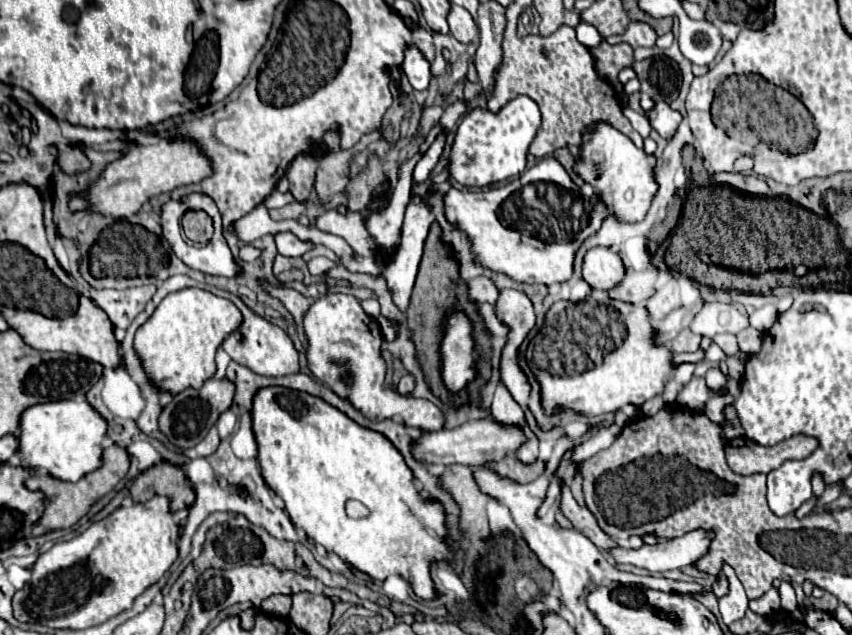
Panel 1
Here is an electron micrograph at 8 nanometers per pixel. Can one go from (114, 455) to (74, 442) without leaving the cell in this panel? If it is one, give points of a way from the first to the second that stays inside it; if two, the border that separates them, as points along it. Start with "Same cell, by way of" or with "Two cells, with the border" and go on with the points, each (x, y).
Two cells, with the border (29, 472), (45, 469), (59, 480), (70, 483), (79, 482), (81, 478), (97, 471), (103, 466), (103, 443), (107, 437)

